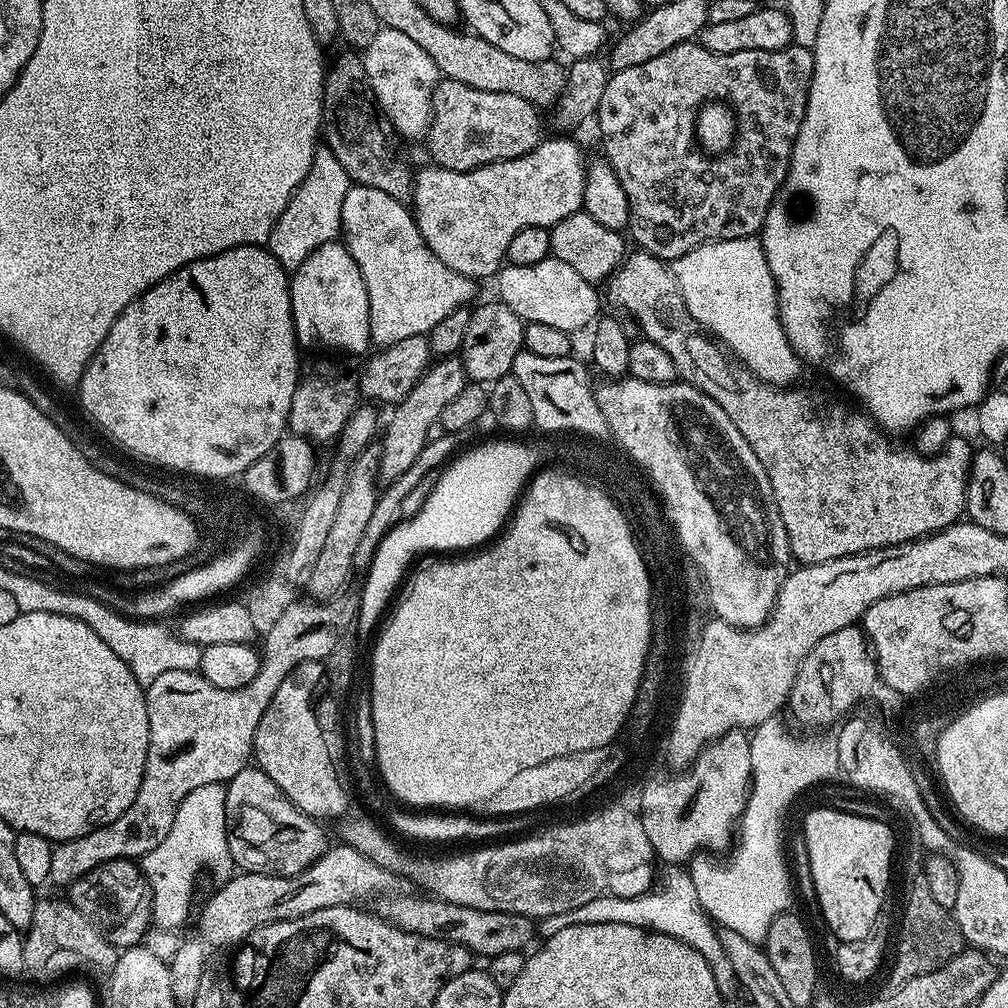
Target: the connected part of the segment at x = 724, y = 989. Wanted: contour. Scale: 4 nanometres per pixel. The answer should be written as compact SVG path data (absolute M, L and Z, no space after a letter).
M678 866L667 867L661 873L662 888L649 890L642 895L624 899L621 896L600 896L575 910L565 913L545 916L539 921L538 932L541 937L547 938L558 934L558 930L566 930L566 926L574 925L626 925L646 928L649 931L664 933L667 936L680 940L701 954L710 966L718 992L725 1000L731 1000L739 995L740 987L734 974L730 960L723 953L721 943L718 942L715 925L702 909L700 901L692 883L689 871Z

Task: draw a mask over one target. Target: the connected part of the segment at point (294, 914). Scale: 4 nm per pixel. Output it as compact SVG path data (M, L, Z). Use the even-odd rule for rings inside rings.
M343 842L337 845L337 848L329 847L309 868L293 876L267 876L261 872L244 872L236 874L240 876L233 875L225 879L221 883L225 884L209 898L200 914L199 939L208 946L236 946L247 940L248 935L263 924L293 920L314 910L339 904L352 906L357 902L364 902L360 900L371 901L376 897L405 891L406 881L403 876L379 868L374 862L370 862L370 858L358 854L358 850Z

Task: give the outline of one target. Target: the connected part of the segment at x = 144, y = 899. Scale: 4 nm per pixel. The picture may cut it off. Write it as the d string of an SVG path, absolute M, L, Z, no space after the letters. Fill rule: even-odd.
M111 860L102 867L88 872L82 878L78 878L67 889L66 896L70 903L77 908L82 915L88 917L104 936L115 944L117 949L123 950L139 945L144 936L144 931L152 924L152 887L148 885L147 878L140 871L136 860Z

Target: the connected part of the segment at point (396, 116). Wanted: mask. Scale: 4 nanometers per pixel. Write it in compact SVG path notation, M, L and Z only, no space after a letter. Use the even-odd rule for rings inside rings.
M382 26L374 34L374 42L362 50L362 59L374 98L380 103L389 125L412 140L427 137L432 124L432 95L442 79L434 66L434 58L407 34Z

